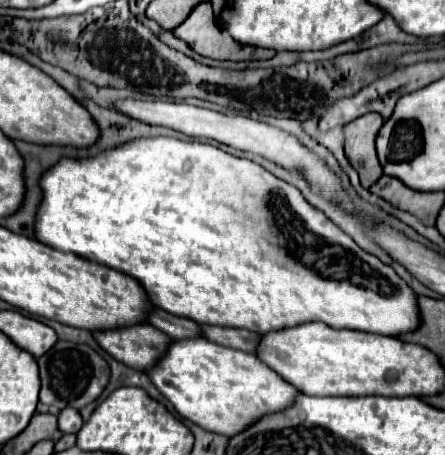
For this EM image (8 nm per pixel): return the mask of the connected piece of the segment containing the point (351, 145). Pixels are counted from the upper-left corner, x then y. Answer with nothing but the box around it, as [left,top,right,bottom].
[343,114,383,188]

